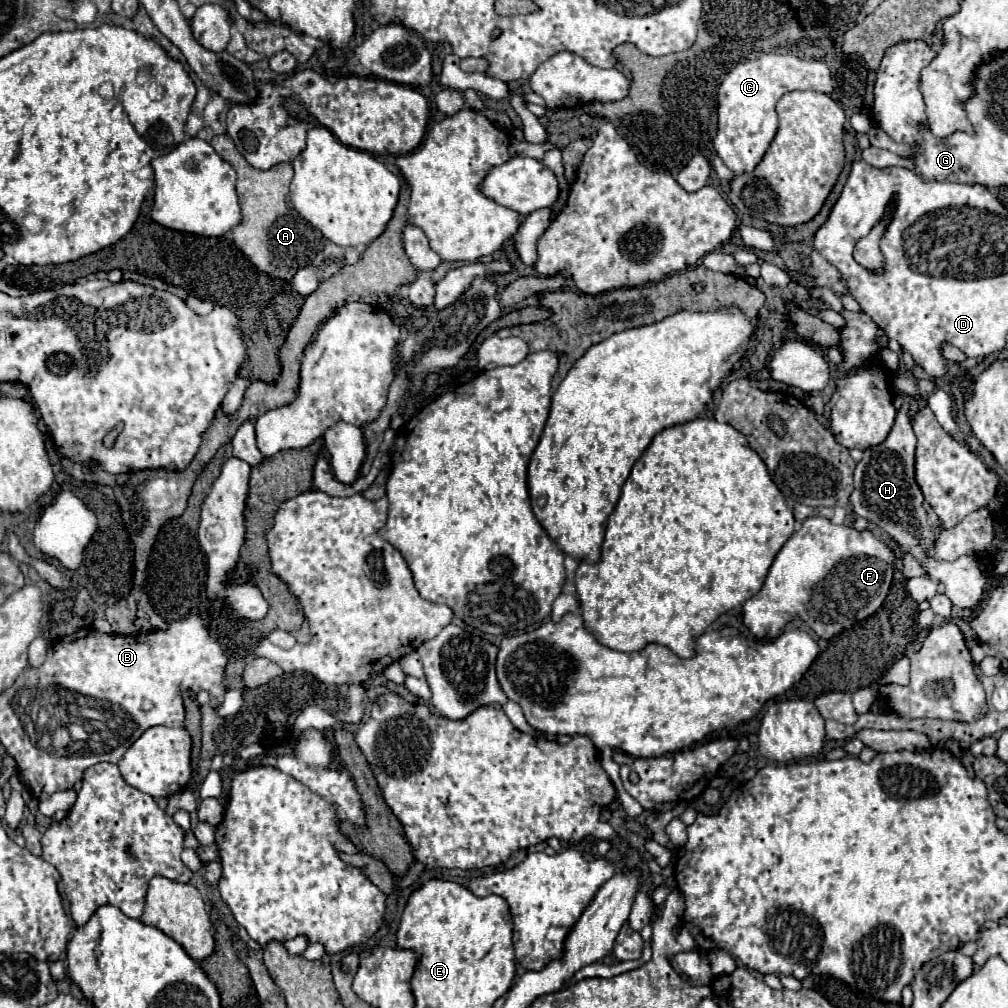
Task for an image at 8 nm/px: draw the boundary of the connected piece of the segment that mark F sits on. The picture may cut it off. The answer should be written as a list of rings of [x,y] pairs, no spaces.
[[[810,517],[776,555],[760,593],[756,593],[750,601],[744,603],[742,621],[754,637],[774,639],[786,623],[800,617],[820,639],[832,639],[834,635],[842,633],[844,629],[850,629],[852,625],[864,621],[880,609],[892,583],[892,565],[892,549],[886,547],[880,539],[876,539],[870,531],[860,533],[846,525],[834,525],[824,517]]]

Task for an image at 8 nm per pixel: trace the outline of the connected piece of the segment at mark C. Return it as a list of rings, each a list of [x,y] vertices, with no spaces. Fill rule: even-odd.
[[[764,53],[754,61],[736,65],[718,89],[718,133],[714,139],[716,155],[726,163],[734,175],[750,173],[762,161],[770,147],[776,129],[776,101],[794,89],[812,89],[820,93],[834,91],[834,79],[824,61],[802,61],[794,55]]]

